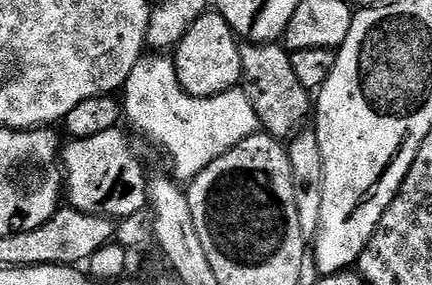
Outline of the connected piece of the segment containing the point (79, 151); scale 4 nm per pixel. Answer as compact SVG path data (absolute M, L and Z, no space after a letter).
M121 128L104 131L103 134L89 136L88 139L75 138L65 144L62 151L64 187L71 208L81 213L96 214L111 219L128 219L134 214L142 213L148 205L150 179L146 177L143 163L134 156L134 149L127 135Z

